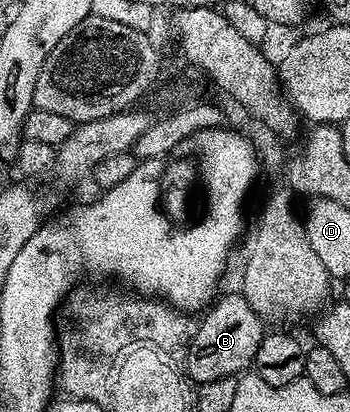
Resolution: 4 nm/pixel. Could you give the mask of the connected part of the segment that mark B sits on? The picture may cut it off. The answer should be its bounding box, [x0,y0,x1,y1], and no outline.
[185,292,265,385]

